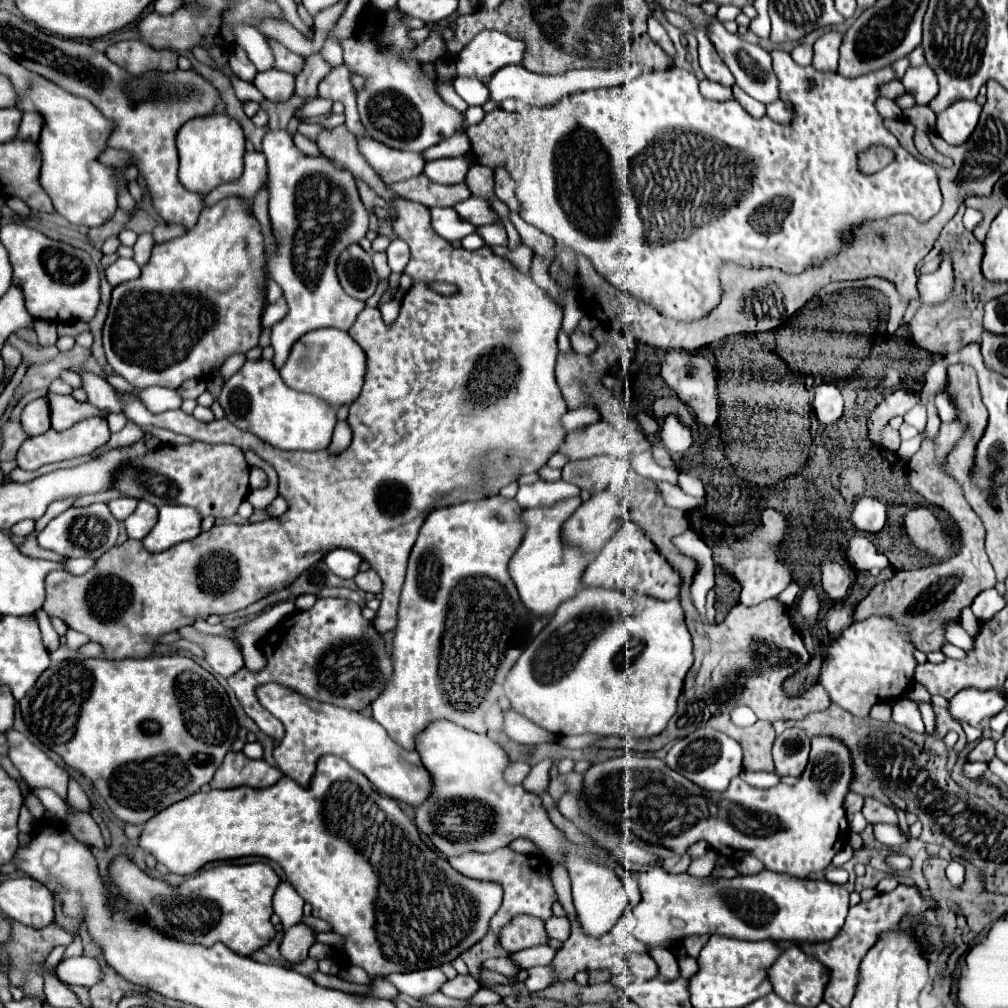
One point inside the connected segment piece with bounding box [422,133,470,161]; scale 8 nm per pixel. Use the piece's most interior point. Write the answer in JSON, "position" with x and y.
{"position":[458,145]}

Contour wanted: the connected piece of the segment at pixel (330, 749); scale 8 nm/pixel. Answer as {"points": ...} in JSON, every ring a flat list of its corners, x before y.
{"points":[[264,683,256,687,256,697,260,705,268,709,276,719,280,719,286,729,284,739,274,749,274,761,278,769,302,787,308,785,318,757,338,755,346,759,354,769,364,773,372,781,372,785,388,797,406,801,416,807,424,801,424,797,430,795,428,789,432,789,432,779,422,765,420,755,396,745,388,737,386,729,380,727,372,717,366,717,352,709,336,707,332,703,312,701,278,683]]}

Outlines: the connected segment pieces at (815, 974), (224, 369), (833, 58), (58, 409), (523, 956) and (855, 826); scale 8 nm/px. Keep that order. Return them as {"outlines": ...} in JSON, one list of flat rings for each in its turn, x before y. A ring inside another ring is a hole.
{"outlines":[[[800,947,784,949,780,953,780,957,776,959,776,963,766,969,766,977,768,977,768,981,772,981,772,989,778,997,782,997,788,1003,802,1005,802,1007,818,1007,818,1003,822,1001,824,989,830,981,830,973,828,973,826,965,822,965,814,957,806,955]],[[234,354,220,368,225,380,228,380,234,373,238,372,246,361,245,354]],[[828,31,824,33,816,43,814,43,814,61,812,67,818,71,836,71,838,67,838,49,842,45,844,35,838,31]],[[52,395,50,397,52,429,64,431,76,425,76,421,84,421,88,417,102,417,102,411,94,405,76,401,72,395]],[[536,945,536,947,522,949,518,953,512,953,512,961,522,969,528,969,536,965,550,965,554,955,556,955,556,949,552,949,550,945]],[[857,812,847,816,849,830,860,834,868,825,861,812]]]}

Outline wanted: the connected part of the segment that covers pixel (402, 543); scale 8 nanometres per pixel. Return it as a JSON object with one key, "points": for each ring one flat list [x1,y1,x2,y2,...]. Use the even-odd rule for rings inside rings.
{"points":[[424,173,418,175,418,177,412,177,408,181,400,181,400,183,394,183,394,185,388,185,390,189,394,189,398,195,406,197,406,199,396,199,396,201,390,201,390,207,394,209,396,217,392,219,392,227,396,231,396,235,400,239,404,239,412,251,412,257,410,257,410,263,406,267,406,273,414,279,414,285,408,289,406,297,402,299,402,309,400,309,400,315,394,323,386,325,382,321,382,315,380,315,380,309,370,309,366,307,356,323,350,327,350,337,364,349,366,357,368,357,368,373,366,373,366,383,364,383,364,389,362,389,362,395,350,405,350,415,348,415,348,425,352,429,352,443,342,451,342,453,332,453,330,449,326,451,282,451,282,449,276,449,272,445,268,445,266,441,260,441,256,435,248,433,248,431,240,431,236,429,236,425,232,425,228,419,220,419,220,421,210,421,210,423,200,423,196,421,192,415,186,415,182,409,174,409,174,411,166,411,166,413,160,413,160,415,154,415,150,413,136,395,132,393,120,393,122,399,124,399,124,405,126,405,126,417,130,421,134,421,136,425,144,427,144,425,154,425,154,427,162,427,162,429,168,429,168,431,174,431,174,433,182,433,182,435,188,435,196,441,204,441,204,443,230,443,230,445,238,445,240,449,250,449,254,453,258,453,264,461,268,461,276,473,278,473,278,493,288,501,288,511,280,517,270,517,266,521,260,521,260,523,246,523,246,525,214,525,210,531,204,531,200,533,198,537,190,539,190,541,182,541,178,545,174,545,172,549,168,551,162,551,162,553,150,553,142,547,142,541,134,541,134,539,128,539,124,541,122,545,116,545,112,549,108,549,108,553,104,553,104,557,96,559,96,565,92,569,88,569,88,573,80,575,80,577,74,577,66,571,52,571,48,573,46,577,46,601,44,601,44,611,50,615,50,617,58,617,62,621,66,621,66,625,74,631,80,631,84,635,88,635,94,643,100,643,104,647,104,655,108,659,126,659,126,657,146,657,152,653,152,645,158,641,160,635,164,633,170,633,170,631,176,631,184,625,192,625,196,621,196,617,208,617,208,615,226,615,226,613,234,613,234,611,240,611,256,601,260,601,262,597,270,595,270,593,276,593,284,587,288,587,302,571,306,571,310,565,318,563,320,559,324,559,332,549,338,549,338,547,344,547,344,549,352,549,356,553,362,555,362,559,370,561,372,569,380,575,382,583,384,583,384,589,382,589,382,603,380,603,380,609,376,611,376,617,372,619,372,627,380,633,380,635,386,635,388,631,392,631,396,627,396,621,398,621,398,599,400,599,400,591,402,591,402,583,404,583,404,573,406,573,406,563,408,563,408,555,410,555,410,549,416,541,416,535,418,535,418,527,424,523,424,519,428,517,430,511,438,509,438,507,446,507,446,505,454,505,454,503,462,503,462,501,474,501,474,499,484,499,484,497,490,497,490,495,498,495,498,491,516,481,516,477,524,475,524,473,536,473,540,467,544,467,548,463,548,459,556,453,556,449,560,449,560,441,564,441,566,437,566,431,560,423,562,415,568,411,566,403,564,403,564,397,558,389,558,383,556,383,556,377,554,377,554,365,556,365,556,355,558,355,558,345,556,345,556,335,562,327,562,309,546,295,544,289,540,289,528,275,520,273,508,259,504,257,498,257,494,255,492,251,486,251,486,249,478,249,478,251,466,251,466,249,454,249,451,243,444,241,442,237,435,233,430,225,430,209,428,207,438,207,438,205,456,205,460,201,466,201,470,197,470,189,466,185,438,185,438,183,432,183],[424,281,446,281,446,283,454,283,458,285,458,293,450,295,450,297,442,297,442,295,436,295,428,283],[498,451,500,455,500,463,502,465,490,465,492,463,492,455],[200,587,232,587,230,591,202,591]]}

